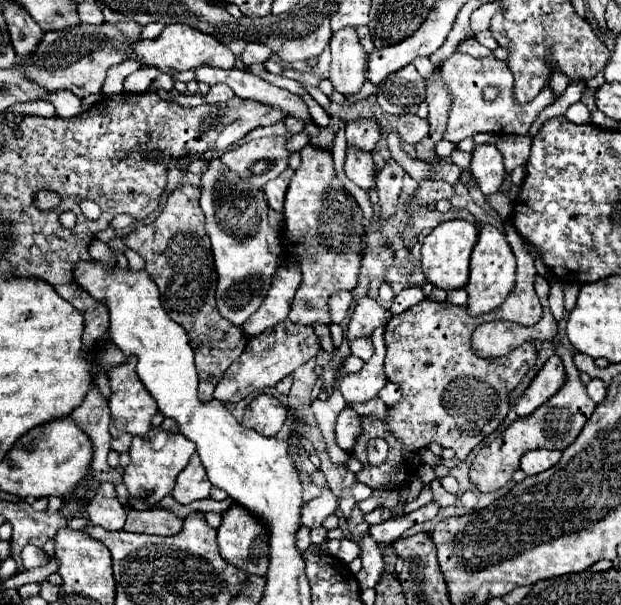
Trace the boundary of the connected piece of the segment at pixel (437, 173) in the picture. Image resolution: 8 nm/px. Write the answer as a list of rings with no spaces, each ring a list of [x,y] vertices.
[[[389,133],[387,135],[387,145],[391,149],[393,159],[405,169],[405,173],[409,173],[415,181],[423,181],[423,179],[443,179],[451,185],[455,185],[463,173],[461,167],[457,167],[455,163],[449,163],[447,159],[443,161],[415,161],[413,157],[407,155],[407,151],[403,149],[403,143],[399,139],[397,133]]]

